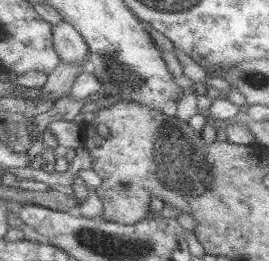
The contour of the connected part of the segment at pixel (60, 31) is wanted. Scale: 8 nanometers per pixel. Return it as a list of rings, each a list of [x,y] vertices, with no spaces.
[[[67,21],[54,25],[54,46],[67,64],[86,64],[87,56],[92,54],[84,36]]]

